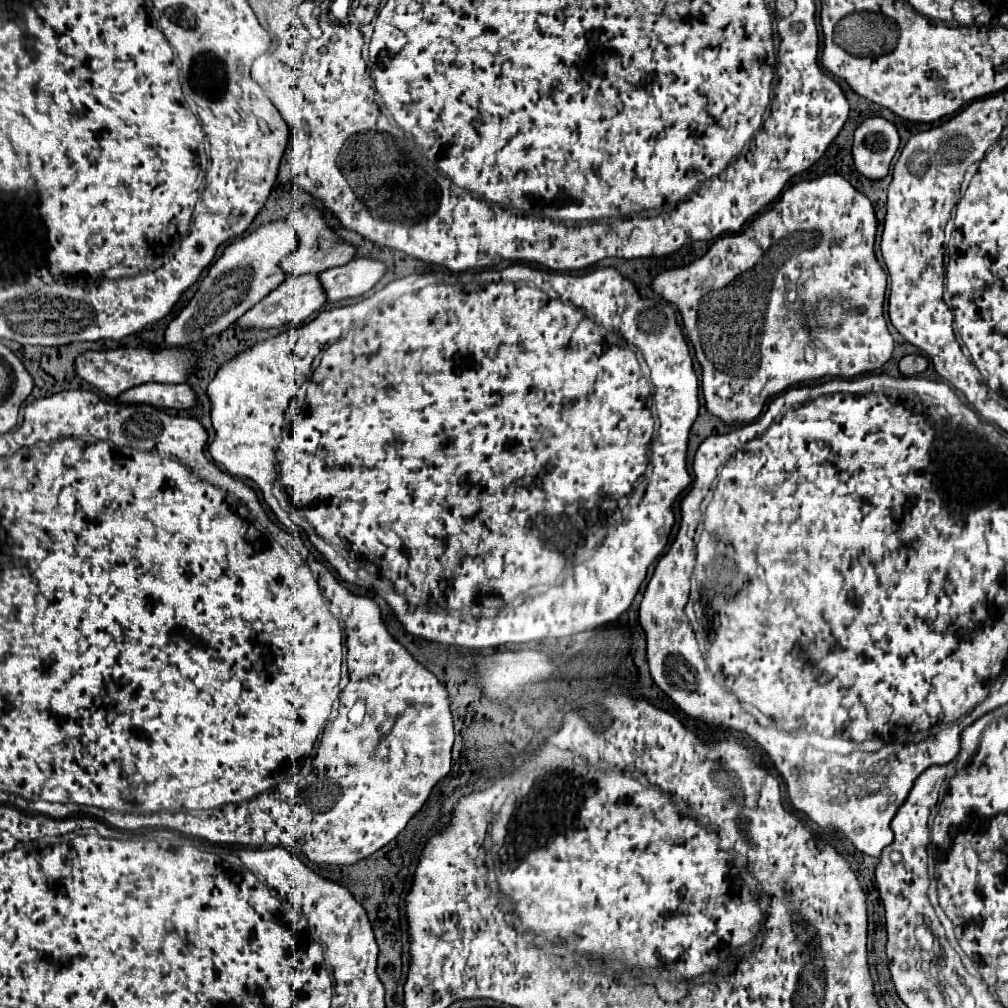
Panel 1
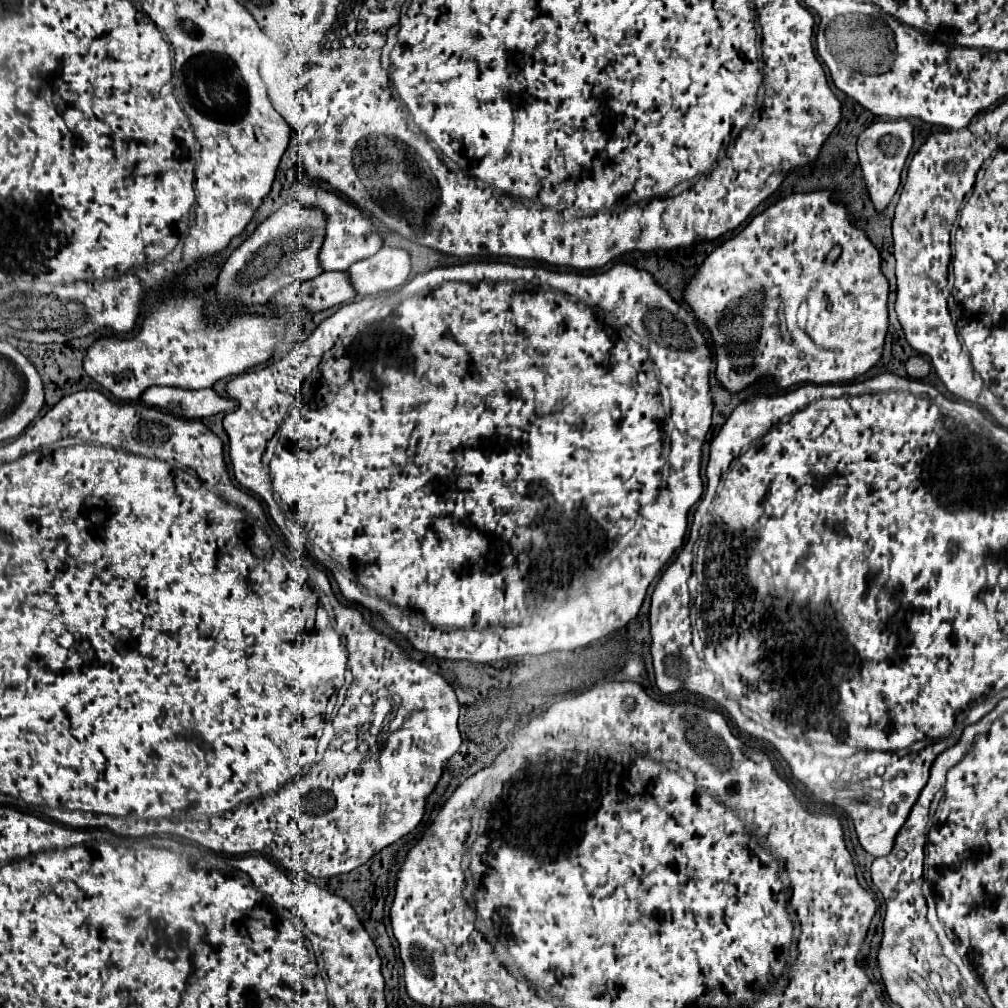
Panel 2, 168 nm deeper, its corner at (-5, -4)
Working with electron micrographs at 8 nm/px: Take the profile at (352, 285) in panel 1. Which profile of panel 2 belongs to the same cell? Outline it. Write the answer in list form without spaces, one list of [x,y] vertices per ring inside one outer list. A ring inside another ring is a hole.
[[[383,246],[367,260],[355,262],[347,274],[349,282],[359,296],[375,296],[395,290],[407,282],[411,272],[409,254],[401,248]]]

